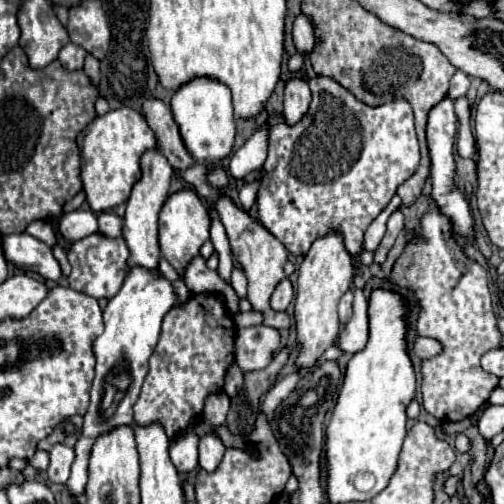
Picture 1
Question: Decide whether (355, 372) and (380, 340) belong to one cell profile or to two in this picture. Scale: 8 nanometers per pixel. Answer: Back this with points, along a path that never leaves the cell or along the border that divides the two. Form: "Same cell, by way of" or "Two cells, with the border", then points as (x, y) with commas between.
Same cell, by way of (367, 356)

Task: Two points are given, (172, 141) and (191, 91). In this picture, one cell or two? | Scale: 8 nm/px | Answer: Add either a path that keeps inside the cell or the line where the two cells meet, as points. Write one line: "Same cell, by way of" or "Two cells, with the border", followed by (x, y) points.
Two cells, with the border (170, 106), (178, 123), (180, 134), (186, 143), (186, 148), (197, 160), (197, 163)

